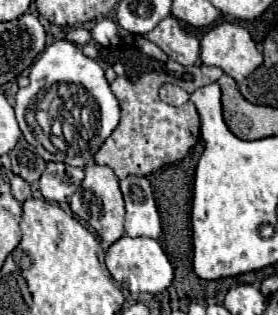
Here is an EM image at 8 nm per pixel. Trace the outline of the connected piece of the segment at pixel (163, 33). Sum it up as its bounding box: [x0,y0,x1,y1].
[146,16,198,66]

